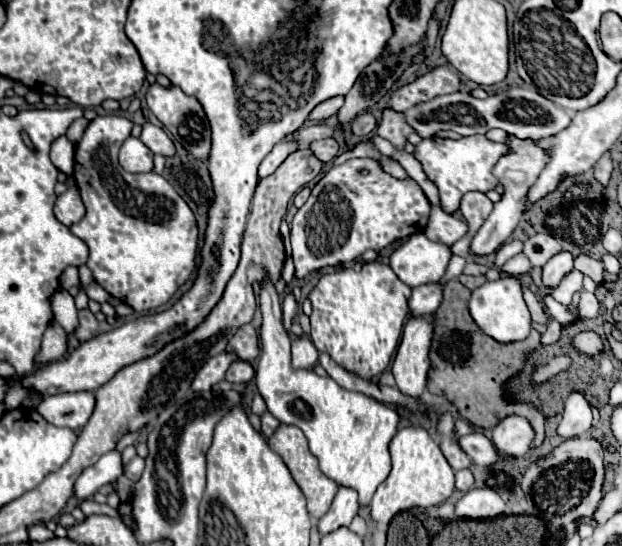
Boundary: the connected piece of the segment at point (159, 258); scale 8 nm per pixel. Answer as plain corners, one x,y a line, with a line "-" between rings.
106,114
90,120
84,138
76,144
74,154
74,178
86,204
86,216
70,226
72,234
86,242
90,256
86,266
92,270
94,280
114,298
126,302
134,312
142,314
166,304
176,290
190,278
196,268
198,250
198,226
190,206
160,174
130,174
118,164
118,150
130,136
132,122
128,118

